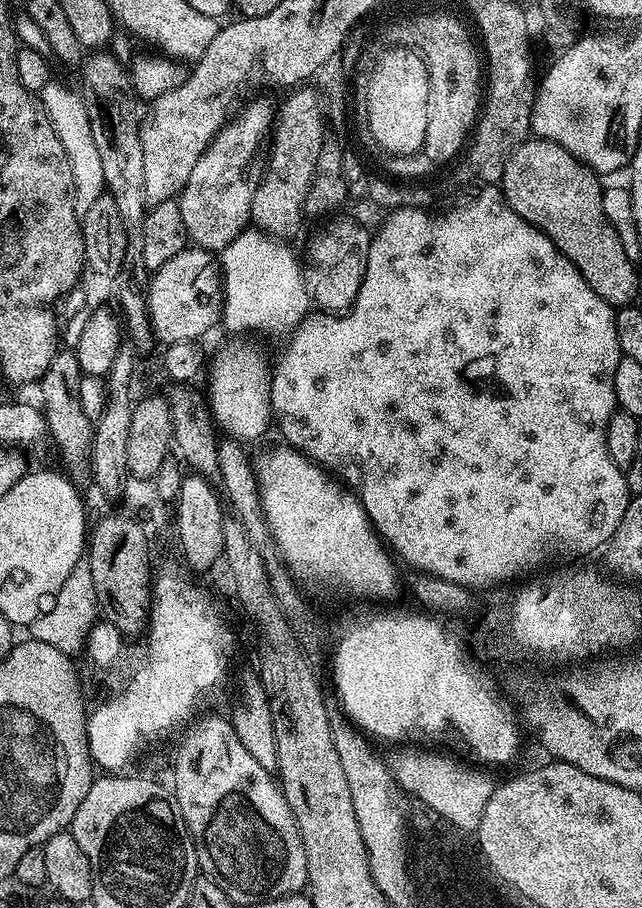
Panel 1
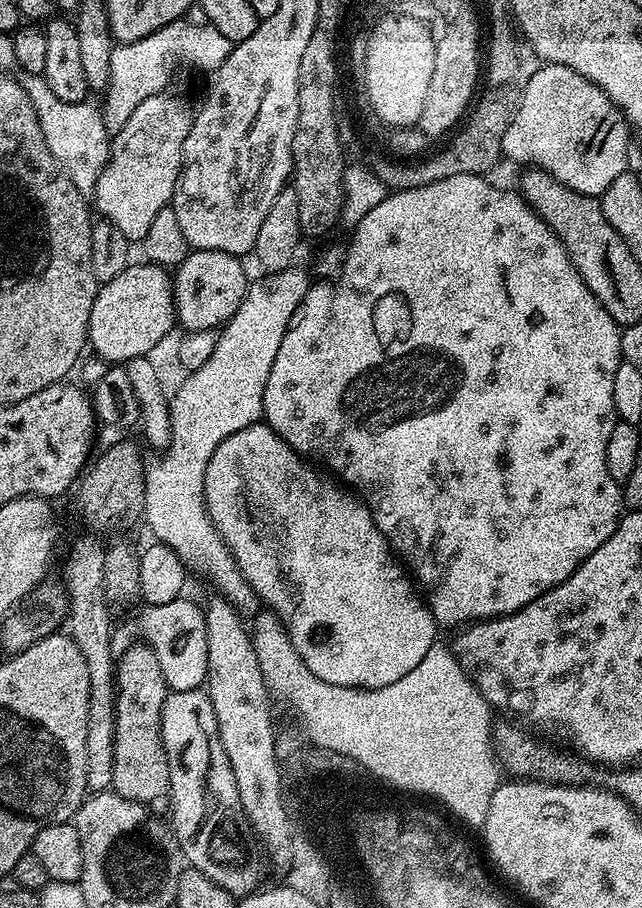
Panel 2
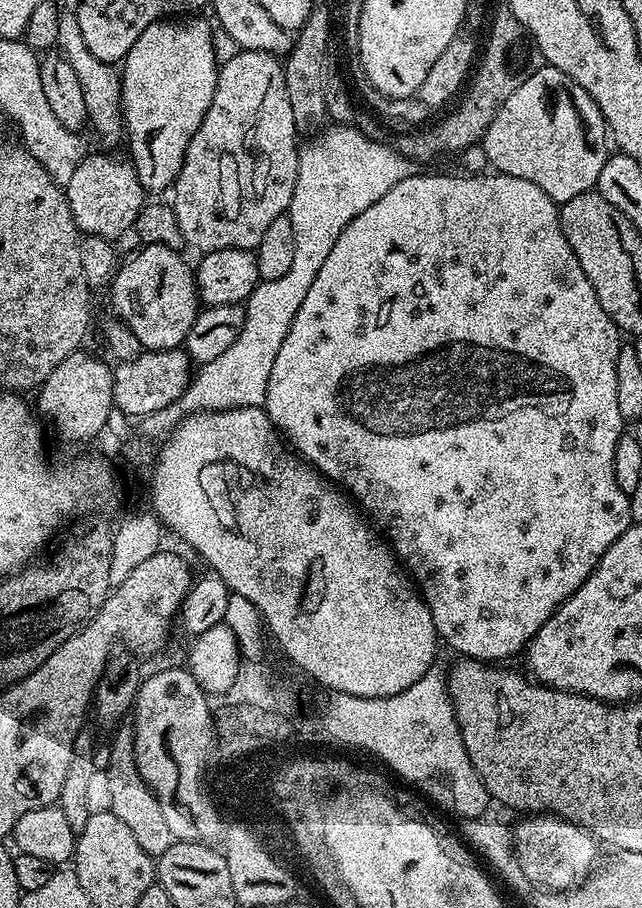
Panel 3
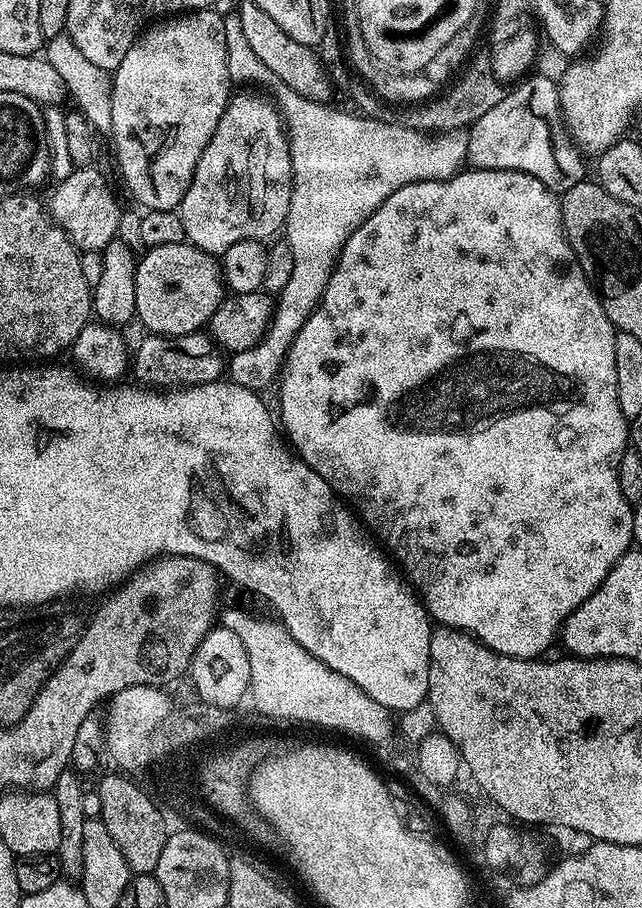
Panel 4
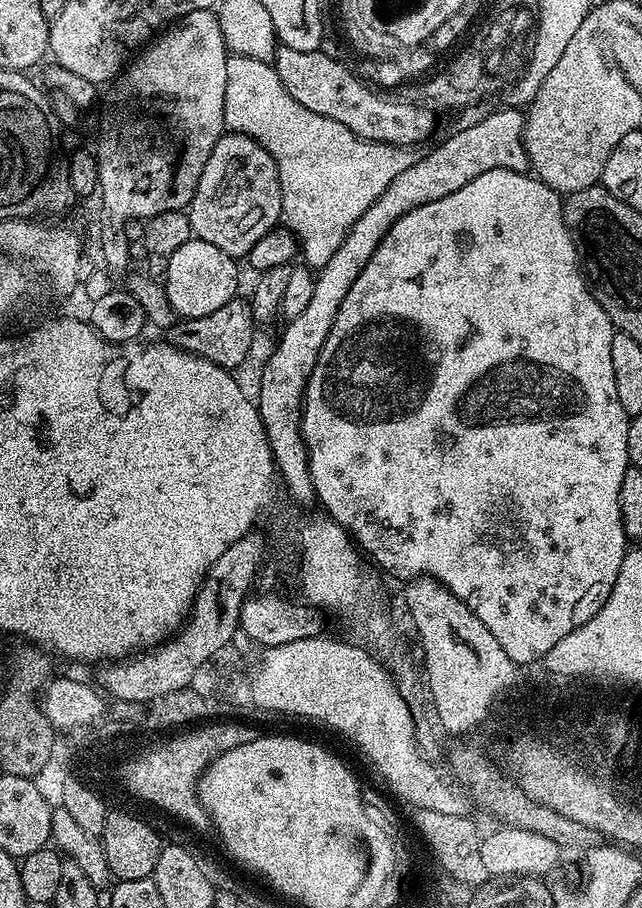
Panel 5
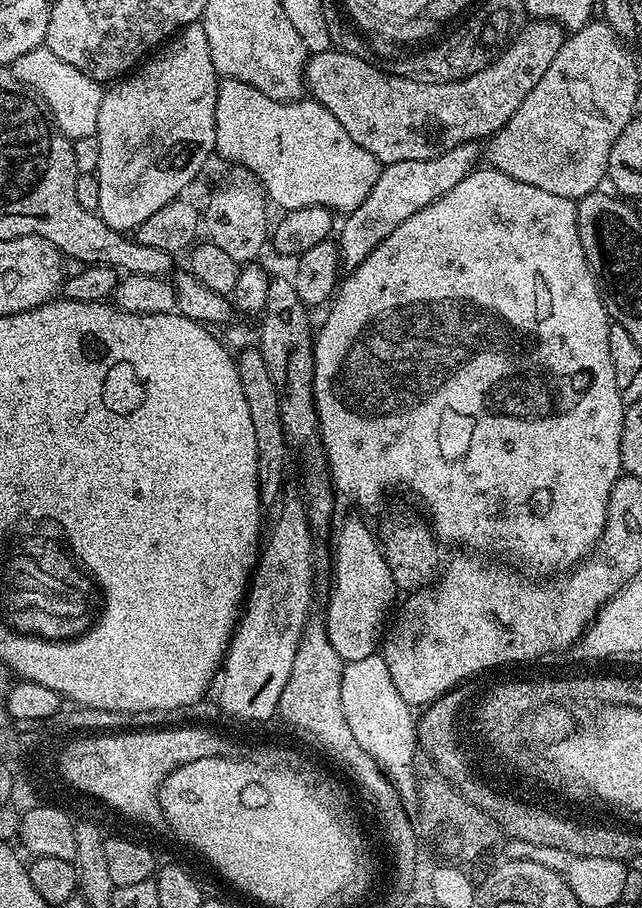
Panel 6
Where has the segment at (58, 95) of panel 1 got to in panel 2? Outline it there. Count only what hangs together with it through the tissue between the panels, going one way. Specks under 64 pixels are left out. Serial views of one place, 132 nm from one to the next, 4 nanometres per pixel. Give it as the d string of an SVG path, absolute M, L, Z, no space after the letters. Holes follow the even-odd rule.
M30 74L23 79L31 105L38 115L39 126L42 128L42 138L47 148L60 164L60 168L71 179L78 191L89 195L97 184L111 152L110 133L105 130L103 111L92 102L72 104L62 102L50 90L49 84L41 75Z

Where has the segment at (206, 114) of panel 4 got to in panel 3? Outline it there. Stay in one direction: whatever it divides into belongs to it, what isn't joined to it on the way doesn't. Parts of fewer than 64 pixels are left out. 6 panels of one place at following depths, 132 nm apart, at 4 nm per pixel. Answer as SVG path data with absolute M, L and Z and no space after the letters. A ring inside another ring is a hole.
M186 16L181 20L157 21L139 35L122 61L121 113L123 115L126 146L130 148L130 162L145 191L158 192L175 183L190 139L197 133L202 118L210 108L217 86L220 62L213 48L213 27L198 18Z

